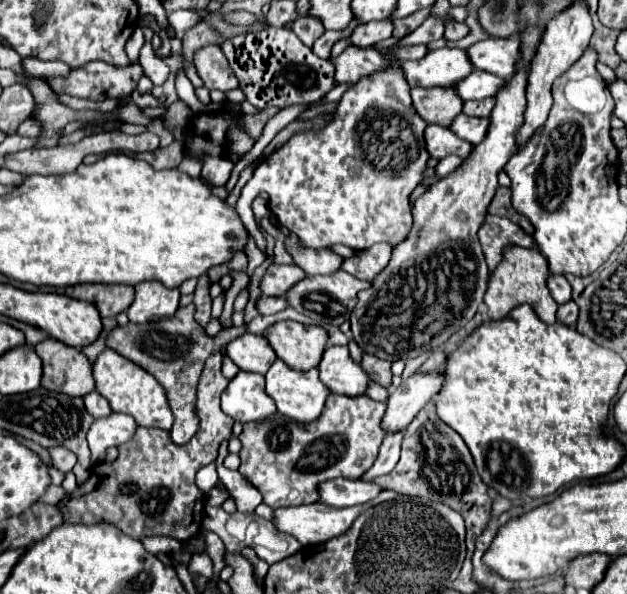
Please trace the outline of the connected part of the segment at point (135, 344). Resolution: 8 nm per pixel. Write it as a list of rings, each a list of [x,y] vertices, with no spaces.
[[[194,304],[186,308],[178,308],[178,312],[172,318],[148,322],[148,324],[126,324],[116,326],[106,344],[108,348],[116,350],[124,358],[132,360],[134,364],[142,366],[146,372],[154,374],[158,382],[166,388],[168,402],[174,412],[174,426],[170,430],[170,436],[176,444],[188,442],[198,432],[198,412],[194,410],[194,398],[196,398],[196,386],[198,376],[202,374],[204,362],[218,352],[226,340],[232,340],[228,336],[208,336],[202,326],[194,320]]]

